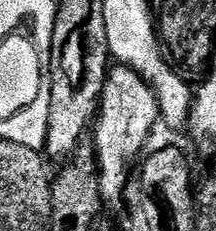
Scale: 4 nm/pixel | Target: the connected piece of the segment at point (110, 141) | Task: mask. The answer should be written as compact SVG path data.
M115 64L107 72L106 81L102 85L102 96L96 108L96 120L92 125L97 181L103 202L123 200L128 184L126 176L130 173L130 160L138 152L143 152L142 144L149 139L154 124L159 124L159 121L158 100L150 84L127 65Z

